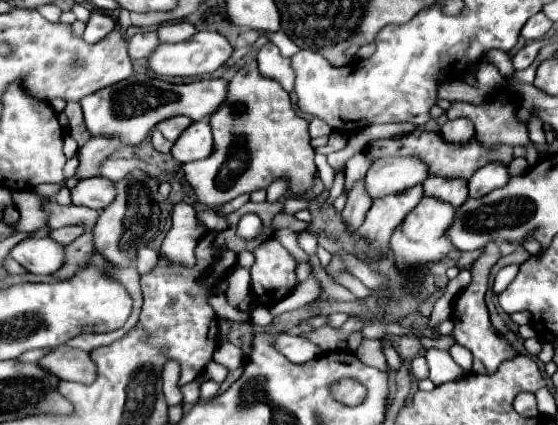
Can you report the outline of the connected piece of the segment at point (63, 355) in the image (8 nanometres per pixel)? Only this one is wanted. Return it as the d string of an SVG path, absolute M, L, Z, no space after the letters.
M66 344L52 350L38 364L42 368L48 368L48 372L60 376L60 380L72 380L82 384L92 384L96 380L96 364L92 362L90 352L70 348Z

